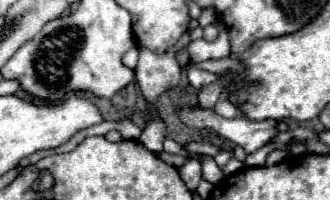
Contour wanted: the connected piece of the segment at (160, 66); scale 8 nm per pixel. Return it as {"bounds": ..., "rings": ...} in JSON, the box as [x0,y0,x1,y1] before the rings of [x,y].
{"bounds":[135,32,191,101],"rings":[[[185,32],[173,49],[165,53],[155,53],[147,47],[139,47],[139,63],[135,69],[137,83],[141,87],[141,93],[155,101],[165,89],[173,87],[181,79],[181,65],[177,63],[177,52],[185,48],[191,41],[190,34]]]}

